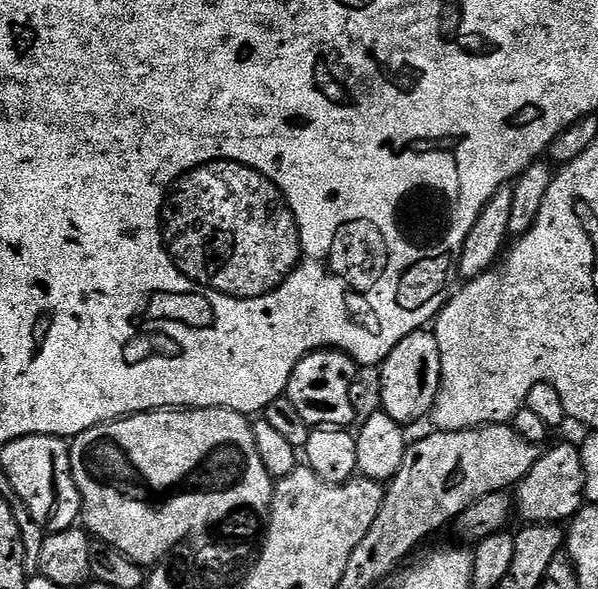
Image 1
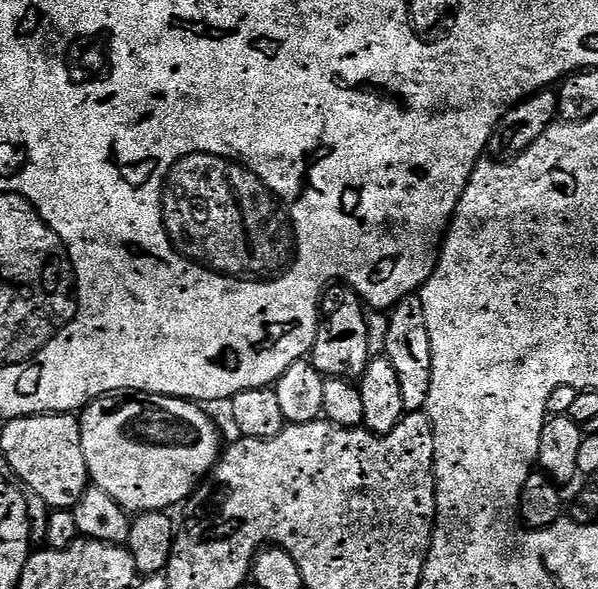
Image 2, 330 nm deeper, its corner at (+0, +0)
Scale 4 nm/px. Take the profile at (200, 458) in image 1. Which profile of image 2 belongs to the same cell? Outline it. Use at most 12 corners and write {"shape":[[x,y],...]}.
{"shape":[[199,403],[79,413],[88,478],[130,514],[183,504],[222,443]]}

